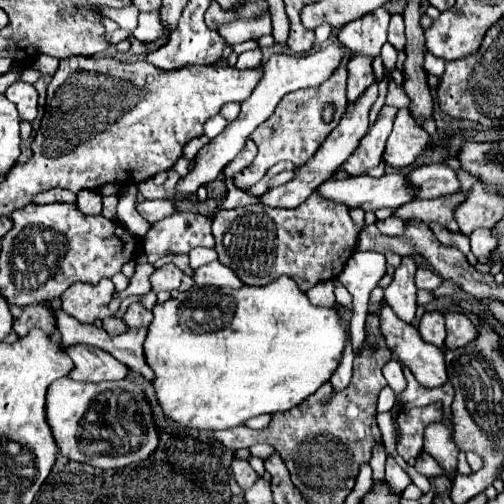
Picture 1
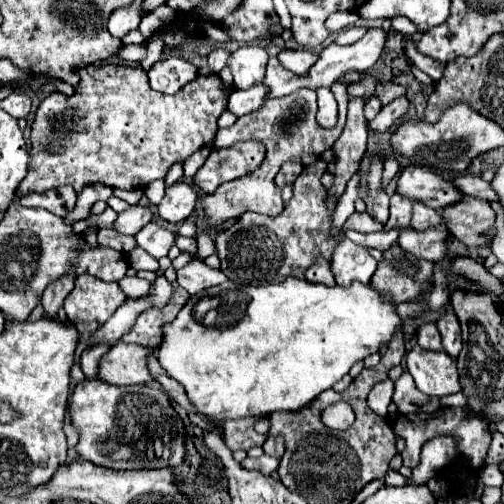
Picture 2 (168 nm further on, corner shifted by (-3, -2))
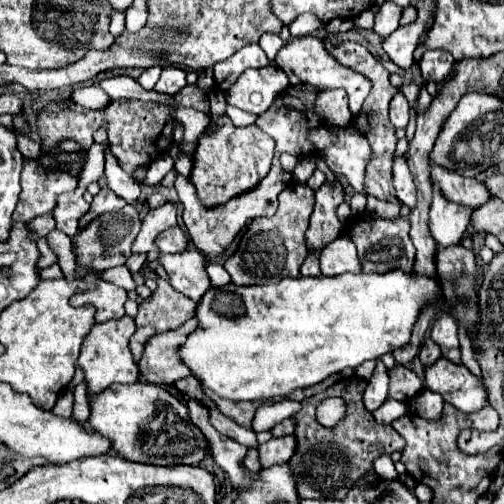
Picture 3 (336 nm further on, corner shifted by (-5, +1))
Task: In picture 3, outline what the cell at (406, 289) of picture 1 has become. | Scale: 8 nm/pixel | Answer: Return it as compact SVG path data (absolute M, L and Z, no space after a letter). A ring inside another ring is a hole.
M438 186L432 188L432 204L430 204L430 232L434 240L440 246L452 246L458 244L470 224L470 214L472 210L450 202L442 196Z

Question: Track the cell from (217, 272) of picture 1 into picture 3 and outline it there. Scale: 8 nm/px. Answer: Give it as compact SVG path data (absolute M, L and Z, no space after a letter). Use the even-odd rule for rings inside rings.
M196 248L180 254L160 254L158 262L166 270L170 286L188 298L200 300L210 288L204 256Z

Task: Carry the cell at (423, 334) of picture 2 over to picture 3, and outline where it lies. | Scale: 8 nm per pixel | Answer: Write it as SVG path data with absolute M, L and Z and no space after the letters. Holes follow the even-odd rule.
M426 338L426 340L424 340L424 344L422 344L422 348L420 348L418 358L420 358L422 366L424 366L424 368L428 368L428 366L432 366L432 364L440 358L440 348L438 348L430 338Z

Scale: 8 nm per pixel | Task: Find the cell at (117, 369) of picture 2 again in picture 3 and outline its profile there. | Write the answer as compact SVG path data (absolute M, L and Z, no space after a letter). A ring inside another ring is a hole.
M190 318L178 330L158 334L148 340L140 364L140 372L148 382L172 386L174 382L192 376L192 370L178 356L178 348L186 342L188 334L198 326L198 318Z

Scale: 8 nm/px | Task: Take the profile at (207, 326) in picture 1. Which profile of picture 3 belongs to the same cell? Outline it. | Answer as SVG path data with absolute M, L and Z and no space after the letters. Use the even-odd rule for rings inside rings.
M402 268L386 272L386 274L338 274L338 276L316 276L316 278L286 278L280 280L278 284L266 284L266 286L222 286L222 288L210 288L204 296L202 302L198 304L196 318L200 320L198 328L194 334L188 336L186 344L180 348L180 356L184 364L194 372L194 376L210 390L214 390L218 396L228 398L228 400L268 400L268 398L278 398L278 396L288 396L296 388L308 388L330 374L342 372L344 368L358 368L366 360L376 360L386 352L394 352L396 348L402 348L408 344L410 334L414 330L414 324L424 308L436 306L438 312L450 312L446 296L440 292L440 278L428 278L428 276L414 276L412 272L404 272Z

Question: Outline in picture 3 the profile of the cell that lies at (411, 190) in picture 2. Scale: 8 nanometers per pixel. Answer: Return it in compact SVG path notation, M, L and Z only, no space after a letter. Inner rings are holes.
M436 164L432 166L432 182L442 188L442 194L448 200L454 200L458 204L466 204L470 208L478 208L492 198L492 194L484 186L484 182L480 182L476 178L466 178L458 172L446 170Z

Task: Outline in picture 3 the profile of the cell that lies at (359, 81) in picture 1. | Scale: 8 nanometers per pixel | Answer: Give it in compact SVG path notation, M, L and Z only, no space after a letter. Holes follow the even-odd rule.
M322 184L316 190L316 206L310 216L310 228L306 232L306 248L308 252L322 250L330 242L334 242L342 232L342 222L336 216L338 204L344 202L342 186L336 184Z

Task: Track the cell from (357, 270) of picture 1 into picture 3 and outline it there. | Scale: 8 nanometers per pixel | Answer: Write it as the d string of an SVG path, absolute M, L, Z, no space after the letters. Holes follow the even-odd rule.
M340 236L334 240L334 244L328 244L320 252L320 272L322 276L336 276L344 272L362 272L362 266L358 264L358 254L354 244L346 240L346 236Z

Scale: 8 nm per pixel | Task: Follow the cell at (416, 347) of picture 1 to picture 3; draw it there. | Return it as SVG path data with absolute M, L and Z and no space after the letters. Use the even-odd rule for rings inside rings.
M446 358L426 368L426 388L442 394L446 402L456 406L460 412L478 412L488 404L486 388L464 364L452 364Z

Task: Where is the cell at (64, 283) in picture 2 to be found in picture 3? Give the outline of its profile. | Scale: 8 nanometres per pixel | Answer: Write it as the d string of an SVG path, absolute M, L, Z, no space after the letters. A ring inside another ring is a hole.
M102 176L102 178L98 180L98 184L100 184L100 192L94 196L92 208L90 208L90 212L82 218L82 224L86 224L86 220L92 220L94 216L100 216L100 214L110 212L110 210L118 210L118 208L122 208L122 206L126 204L120 196L116 196L116 194L108 188L106 176Z

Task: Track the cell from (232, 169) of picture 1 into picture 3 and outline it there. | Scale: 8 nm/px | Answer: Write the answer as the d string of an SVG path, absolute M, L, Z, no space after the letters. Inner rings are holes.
M226 114L218 116L214 128L206 130L198 138L198 146L192 154L194 164L190 180L196 186L198 200L206 208L214 208L226 204L230 198L254 190L260 184L262 176L266 176L272 166L274 146L276 146L274 140L266 136L256 124L238 128L232 124L232 120Z

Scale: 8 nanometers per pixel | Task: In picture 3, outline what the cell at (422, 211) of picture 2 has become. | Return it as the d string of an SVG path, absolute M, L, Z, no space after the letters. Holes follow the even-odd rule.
M394 154L392 176L394 176L394 188L396 188L398 200L412 208L416 204L416 186L414 186L414 180L410 176L410 170L408 170L408 164L406 164L404 156Z

